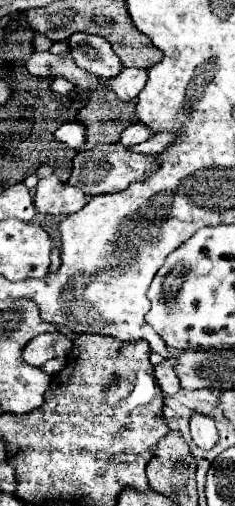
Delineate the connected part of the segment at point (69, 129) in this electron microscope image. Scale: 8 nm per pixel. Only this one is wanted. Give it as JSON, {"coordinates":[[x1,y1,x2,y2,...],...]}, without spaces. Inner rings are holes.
{"coordinates":[[63,123,55,131,55,139,65,143,71,149,81,151,83,149,83,141,85,141,85,127,81,123]]}

